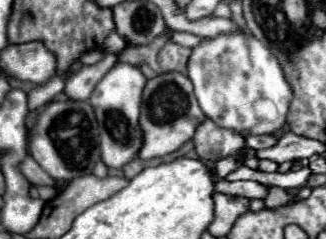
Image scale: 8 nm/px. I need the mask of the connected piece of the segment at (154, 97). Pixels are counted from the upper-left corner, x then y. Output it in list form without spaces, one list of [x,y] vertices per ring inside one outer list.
[[[167,72],[161,76],[155,76],[147,82],[143,90],[143,102],[141,102],[141,130],[145,130],[145,146],[141,148],[139,158],[159,158],[165,154],[171,154],[179,150],[185,142],[189,142],[197,130],[199,124],[203,124],[207,116],[201,112],[193,82],[181,74],[181,72]]]

